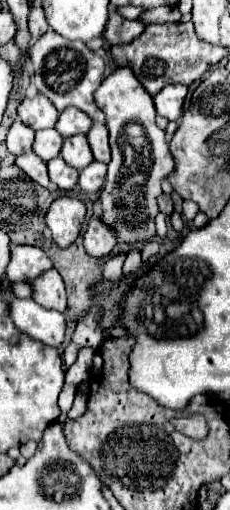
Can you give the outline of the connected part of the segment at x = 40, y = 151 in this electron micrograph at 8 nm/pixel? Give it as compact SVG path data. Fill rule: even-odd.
M50 128L50 130L38 130L36 132L34 152L44 162L50 162L52 158L56 158L60 154L60 148L62 148L62 136L54 128Z

